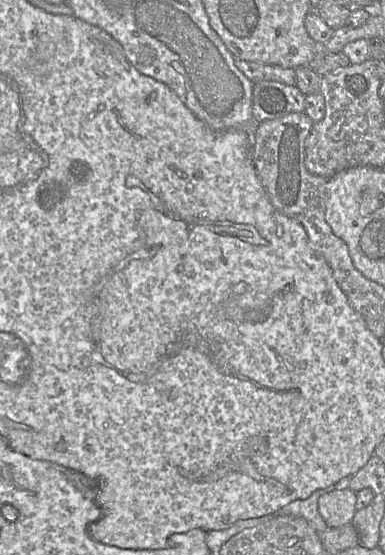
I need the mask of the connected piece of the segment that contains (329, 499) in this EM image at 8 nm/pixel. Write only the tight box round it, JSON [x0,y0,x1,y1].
[318,487,356,528]

